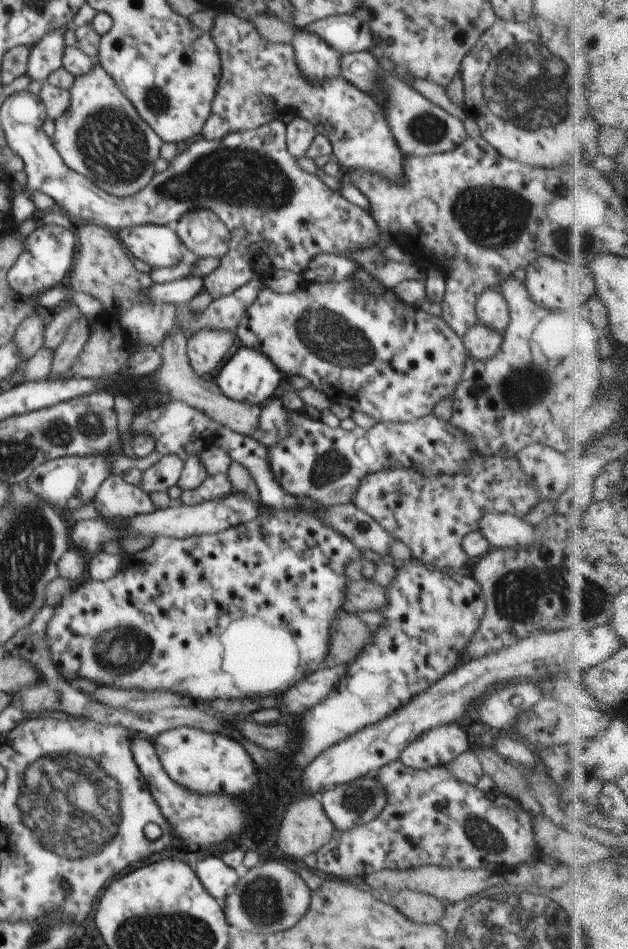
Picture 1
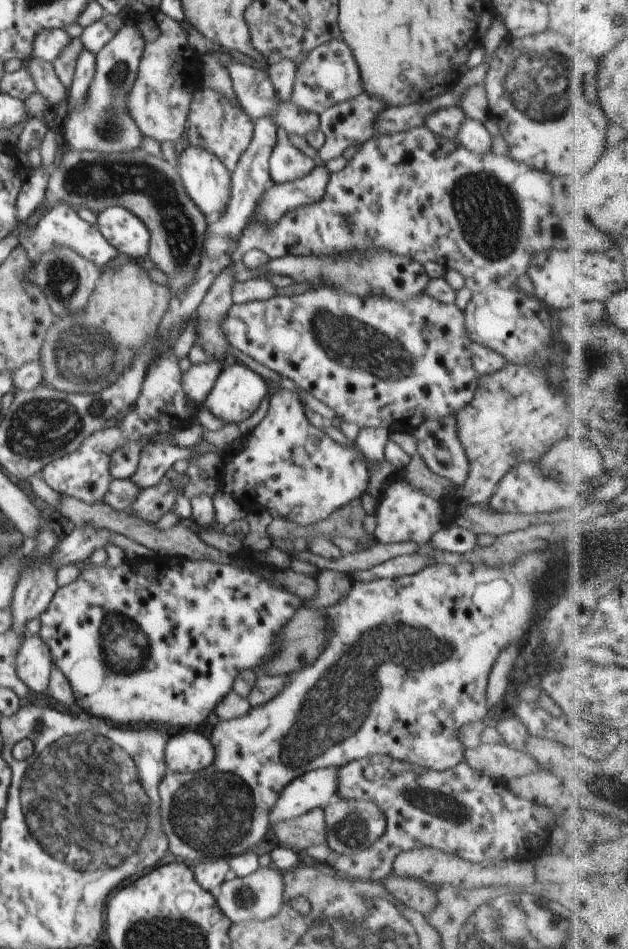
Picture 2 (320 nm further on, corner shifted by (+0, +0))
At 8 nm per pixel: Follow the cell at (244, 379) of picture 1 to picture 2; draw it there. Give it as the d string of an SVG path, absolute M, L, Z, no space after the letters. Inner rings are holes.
M242 362L218 376L204 406L226 424L250 418L268 394L268 381Z

